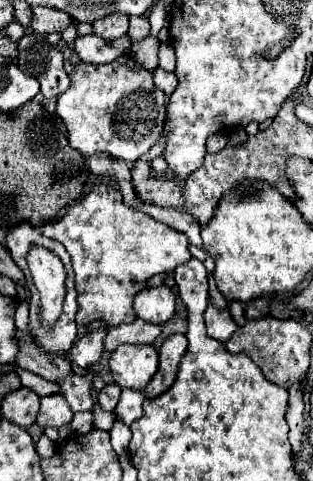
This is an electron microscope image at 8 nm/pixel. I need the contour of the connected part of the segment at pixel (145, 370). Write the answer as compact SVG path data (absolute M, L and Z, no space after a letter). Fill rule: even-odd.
M122 344L110 354L108 362L120 388L144 390L158 370L158 352L148 344Z

